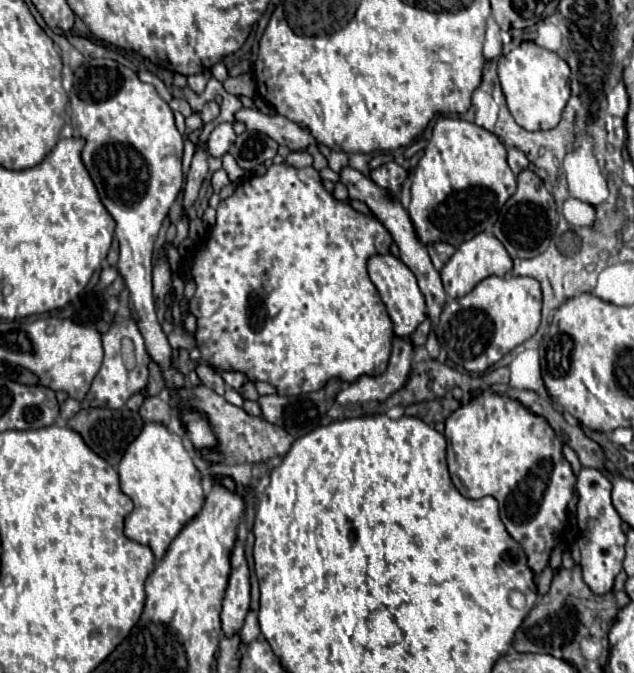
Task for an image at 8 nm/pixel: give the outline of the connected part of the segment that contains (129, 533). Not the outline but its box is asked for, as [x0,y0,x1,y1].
[119,422,205,562]

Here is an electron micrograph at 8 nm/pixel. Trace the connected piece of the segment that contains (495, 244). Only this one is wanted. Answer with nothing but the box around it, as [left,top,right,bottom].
[441,232,513,298]

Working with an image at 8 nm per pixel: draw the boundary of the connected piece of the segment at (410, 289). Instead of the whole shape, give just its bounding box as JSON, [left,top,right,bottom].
[367,254,425,336]

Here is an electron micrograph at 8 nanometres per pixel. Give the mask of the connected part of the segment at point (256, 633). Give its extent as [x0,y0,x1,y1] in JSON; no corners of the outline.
[240,610,261,646]

